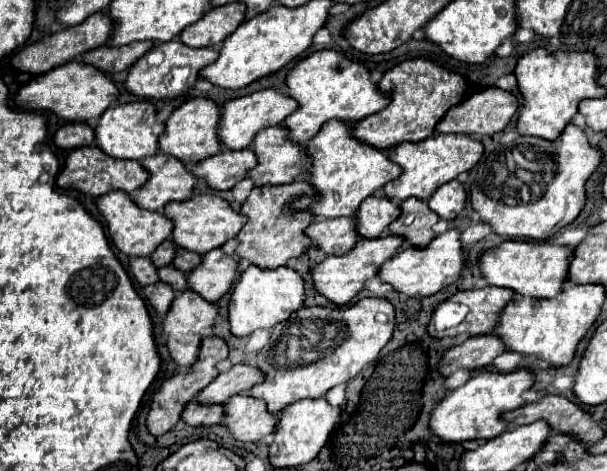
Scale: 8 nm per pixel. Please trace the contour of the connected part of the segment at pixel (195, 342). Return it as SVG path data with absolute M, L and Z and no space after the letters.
M186 289L182 295L176 295L176 299L170 305L170 311L164 319L164 333L168 335L166 345L168 351L172 355L172 359L180 365L180 367L192 367L192 363L198 361L198 351L200 351L200 343L202 343L202 335L208 333L208 329L214 327L214 319L218 315L218 305L210 303L202 297L198 297L198 293Z

